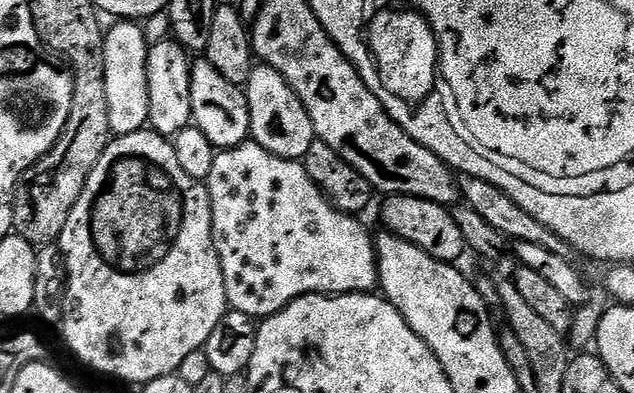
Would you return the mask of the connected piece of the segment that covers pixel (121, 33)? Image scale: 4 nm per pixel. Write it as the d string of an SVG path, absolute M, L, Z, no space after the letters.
M116 22L104 33L106 58L106 106L110 106L110 130L113 137L145 131L150 114L150 90L146 82L148 39L136 22Z

